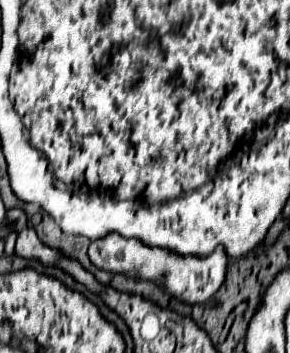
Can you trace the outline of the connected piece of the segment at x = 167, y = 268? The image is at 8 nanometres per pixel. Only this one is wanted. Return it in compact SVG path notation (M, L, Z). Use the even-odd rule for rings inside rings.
M108 234L102 240L94 240L90 244L88 256L94 266L116 272L116 274L126 274L130 278L138 280L152 280L154 284L162 286L168 294L174 298L186 302L186 304L206 304L212 300L212 296L218 292L218 288L224 282L226 276L226 266L228 266L228 256L218 248L214 250L208 258L198 258L198 256L178 256L174 252L166 252L162 248L148 248L138 240L126 240L118 234Z

